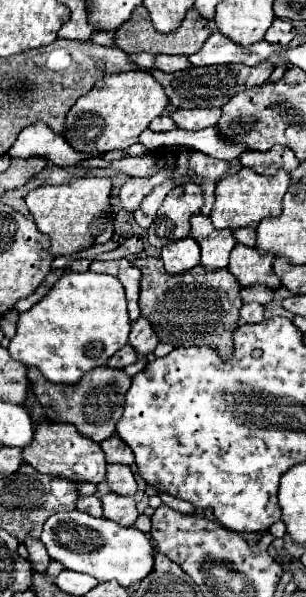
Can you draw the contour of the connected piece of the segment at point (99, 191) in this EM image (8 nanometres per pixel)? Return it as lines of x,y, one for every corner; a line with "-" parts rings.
85,177
67,185
41,185
27,195
27,207
33,215
37,229
51,237
49,253
53,257
73,255
93,247
95,243
107,243
113,235
113,213
109,205
111,179

